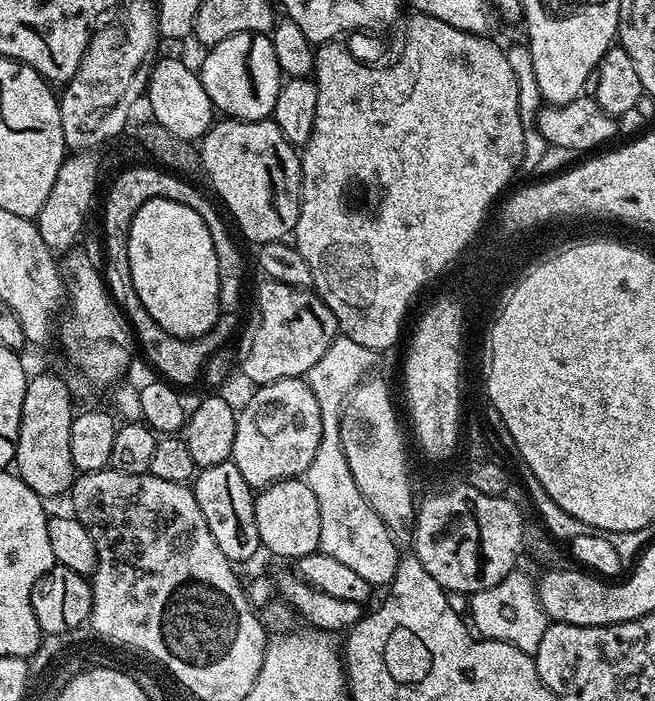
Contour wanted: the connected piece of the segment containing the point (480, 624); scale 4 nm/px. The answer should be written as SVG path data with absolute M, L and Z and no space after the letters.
M513 570L509 576L502 578L502 582L498 582L498 586L490 586L481 592L471 593L470 600L472 600L471 627L483 639L506 642L510 646L518 646L518 650L523 652L536 653L538 642L542 642L542 634L550 621L540 605L533 577L523 576L520 570Z

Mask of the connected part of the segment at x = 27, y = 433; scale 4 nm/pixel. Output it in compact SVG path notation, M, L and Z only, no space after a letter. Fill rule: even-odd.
M44 372L41 376L33 375L28 381L26 386L26 398L22 398L22 418L20 419L20 425L18 426L18 442L16 443L16 459L14 461L15 475L22 478L22 482L26 482L26 486L30 486L30 490L34 490L34 494L38 494L42 498L49 498L48 496L60 496L69 491L72 486L73 480L76 479L78 473L74 462L70 458L70 426L72 425L72 418L74 415L74 407L72 408L72 402L68 398L68 392L51 376L50 373Z

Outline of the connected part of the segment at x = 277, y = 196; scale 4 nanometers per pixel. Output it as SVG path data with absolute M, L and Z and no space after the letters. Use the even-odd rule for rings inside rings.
M217 119L204 133L198 147L203 175L208 175L213 190L220 195L219 203L228 207L227 215L236 219L241 234L253 246L275 244L295 233L300 213L300 156L282 130L278 130L275 120Z

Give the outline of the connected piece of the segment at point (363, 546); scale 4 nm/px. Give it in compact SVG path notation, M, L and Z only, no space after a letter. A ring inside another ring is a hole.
M340 334L330 342L322 358L318 358L318 362L314 362L314 366L309 370L306 379L318 402L322 434L316 453L302 478L317 499L320 515L319 551L325 552L330 558L338 558L338 562L354 570L354 574L366 578L368 584L387 586L392 583L402 552L391 530L355 485L354 475L350 472L342 442L339 440L344 406L361 381L372 372L370 370L375 360L378 360L378 356L372 349L354 342L354 338L346 338Z

